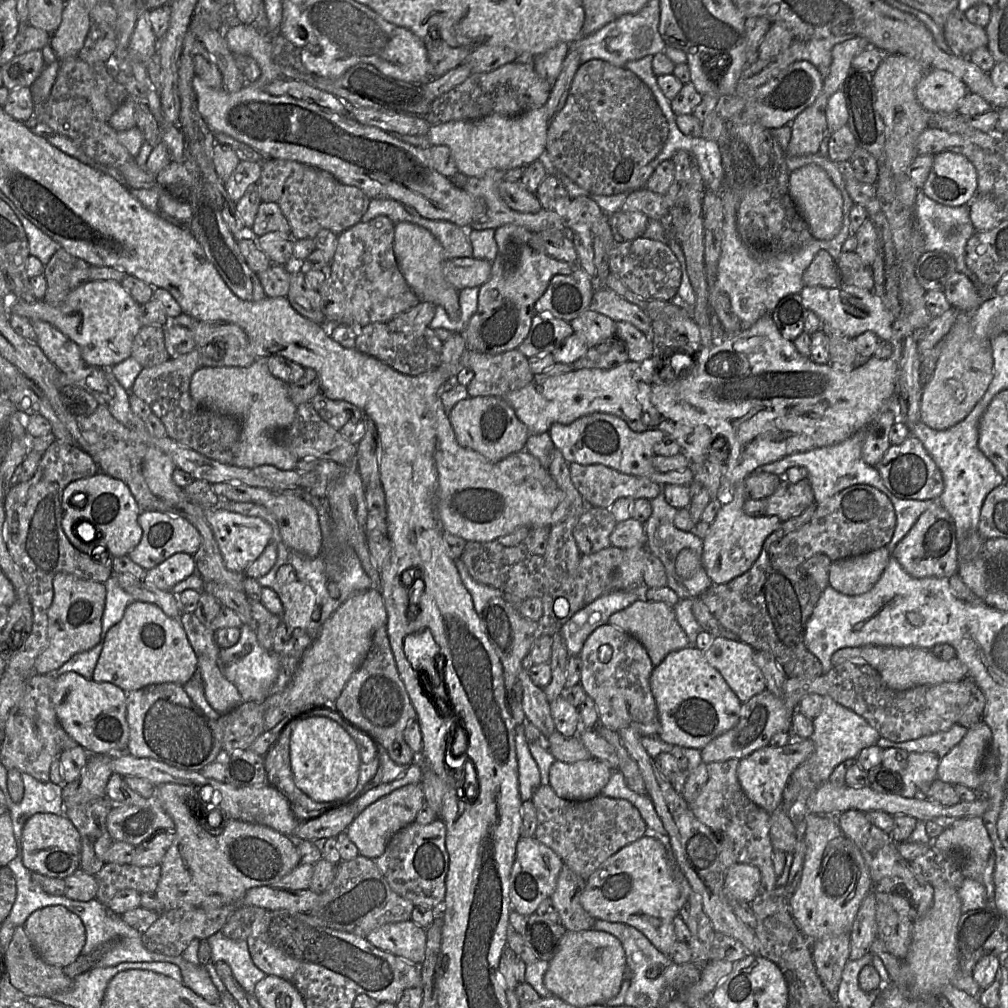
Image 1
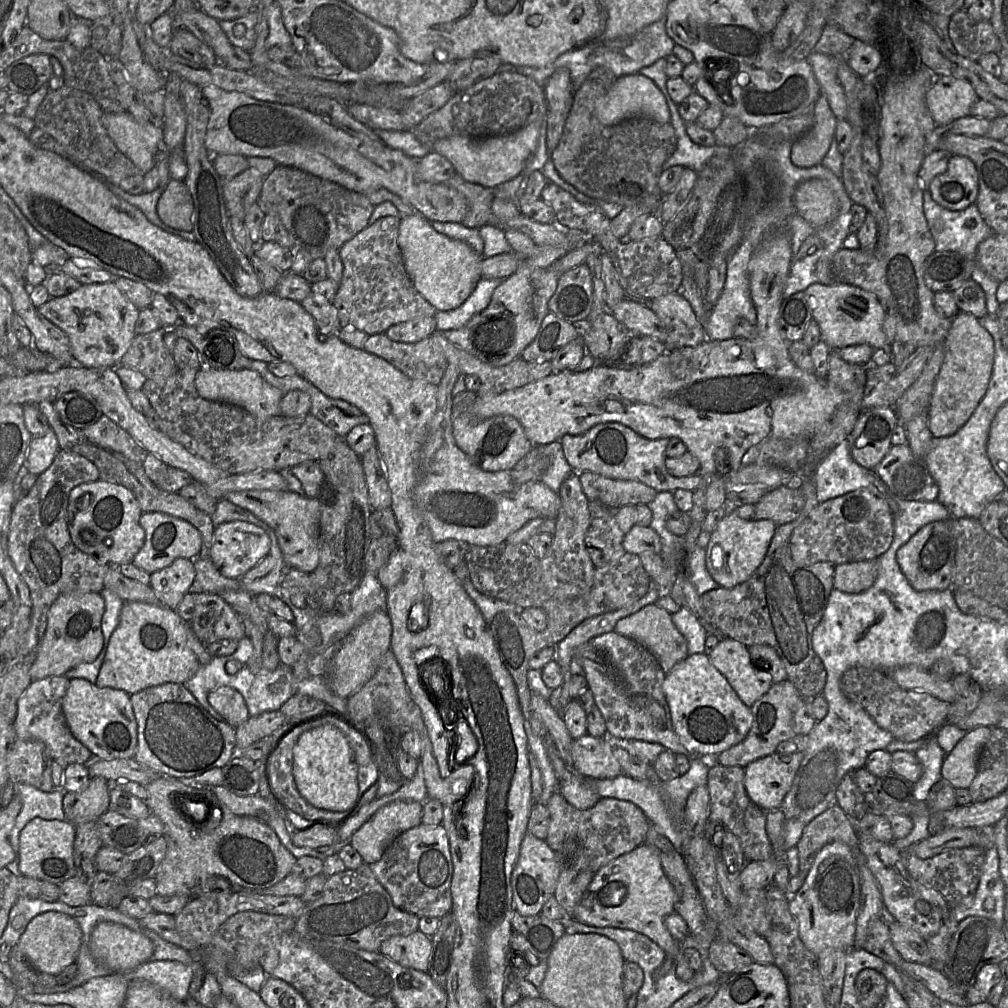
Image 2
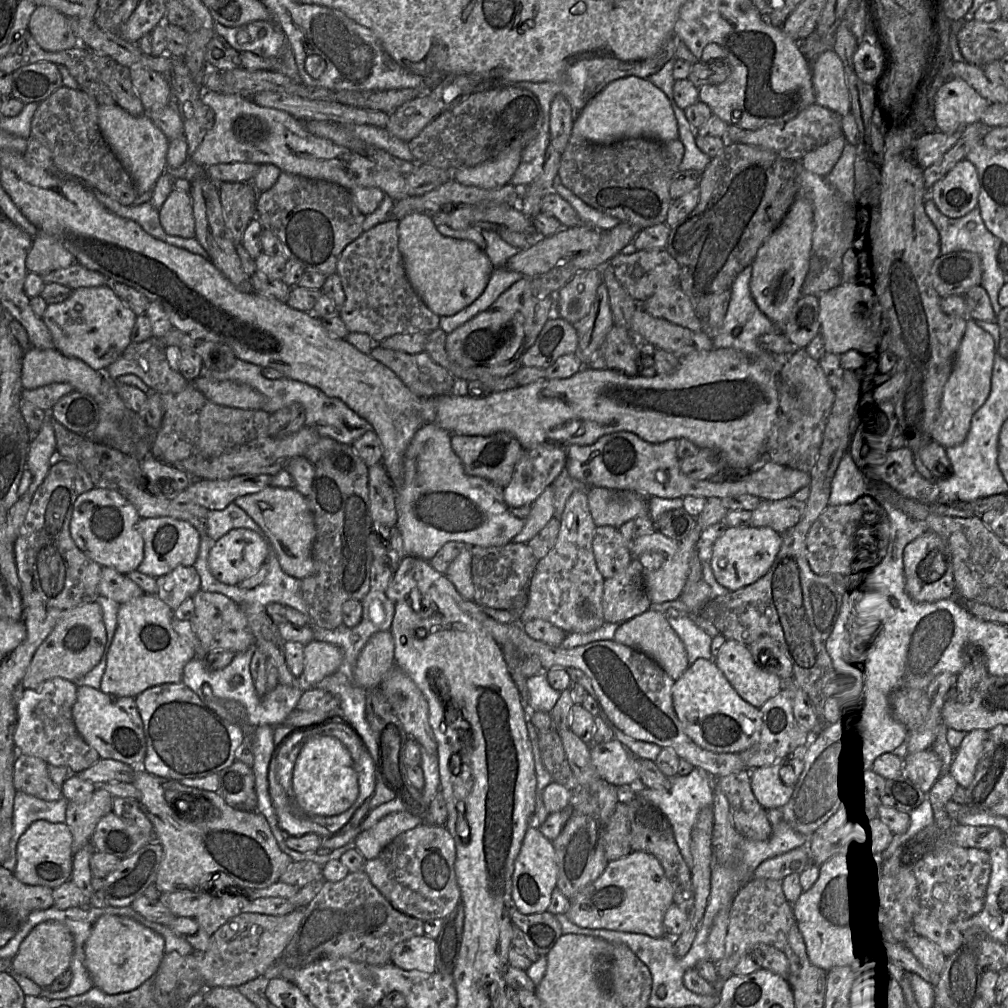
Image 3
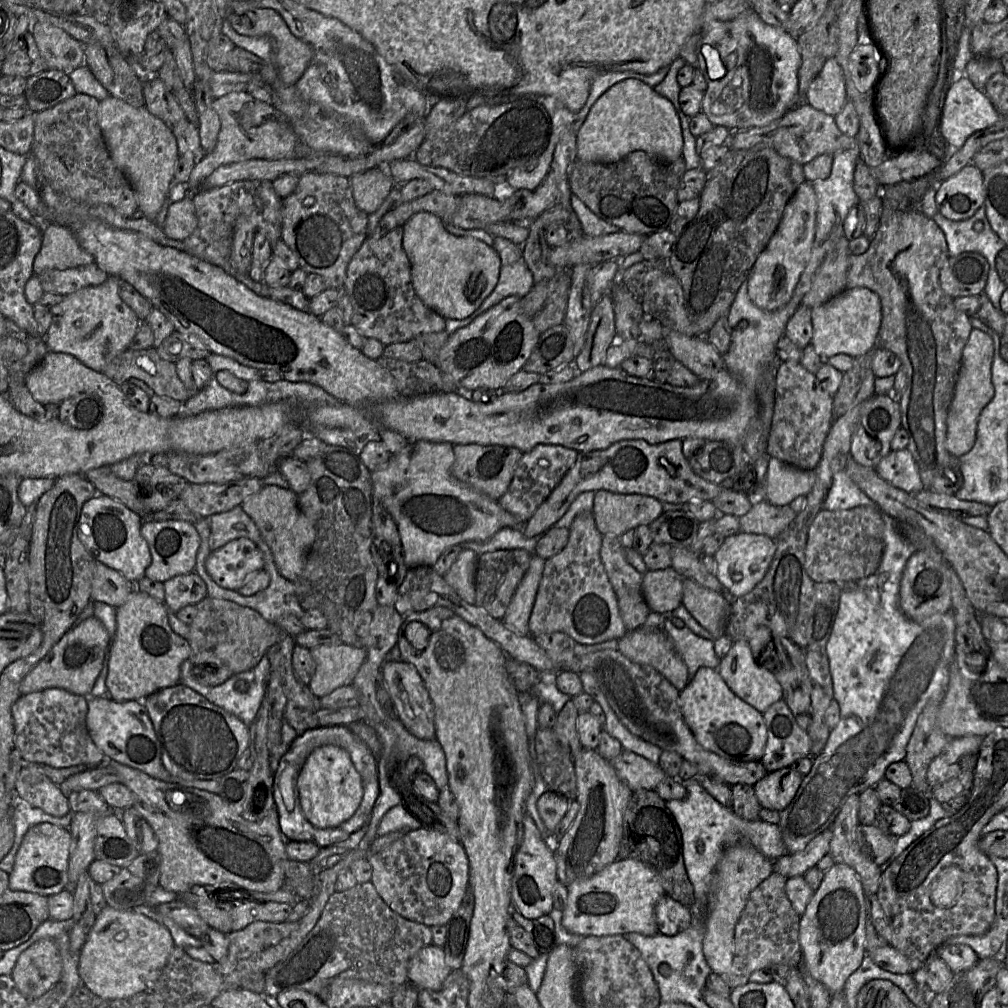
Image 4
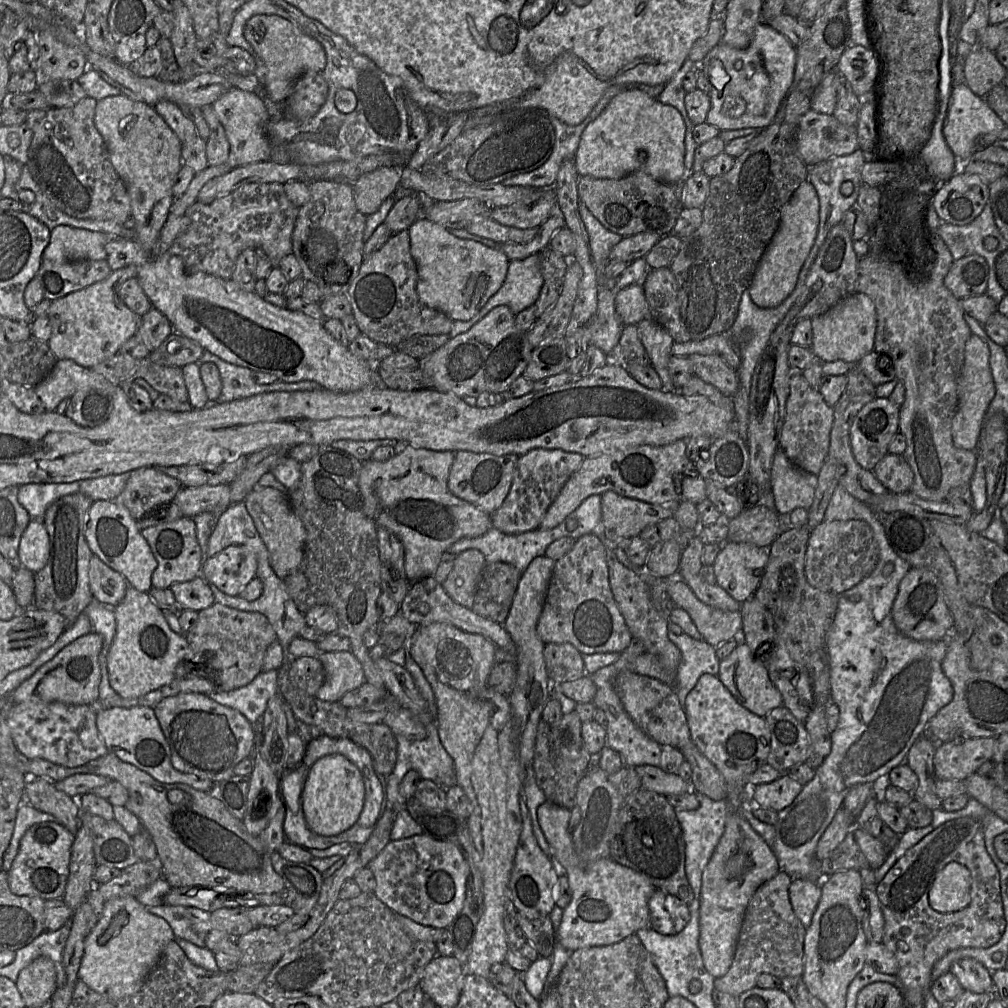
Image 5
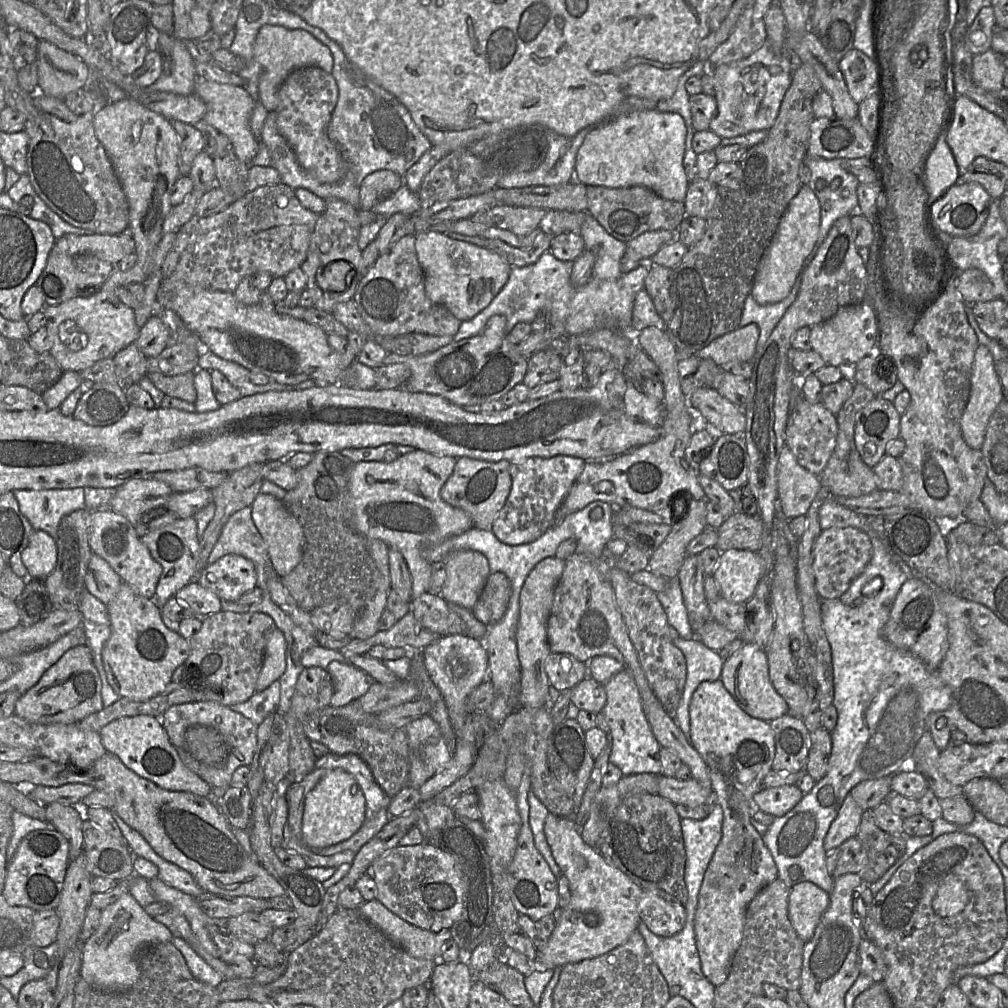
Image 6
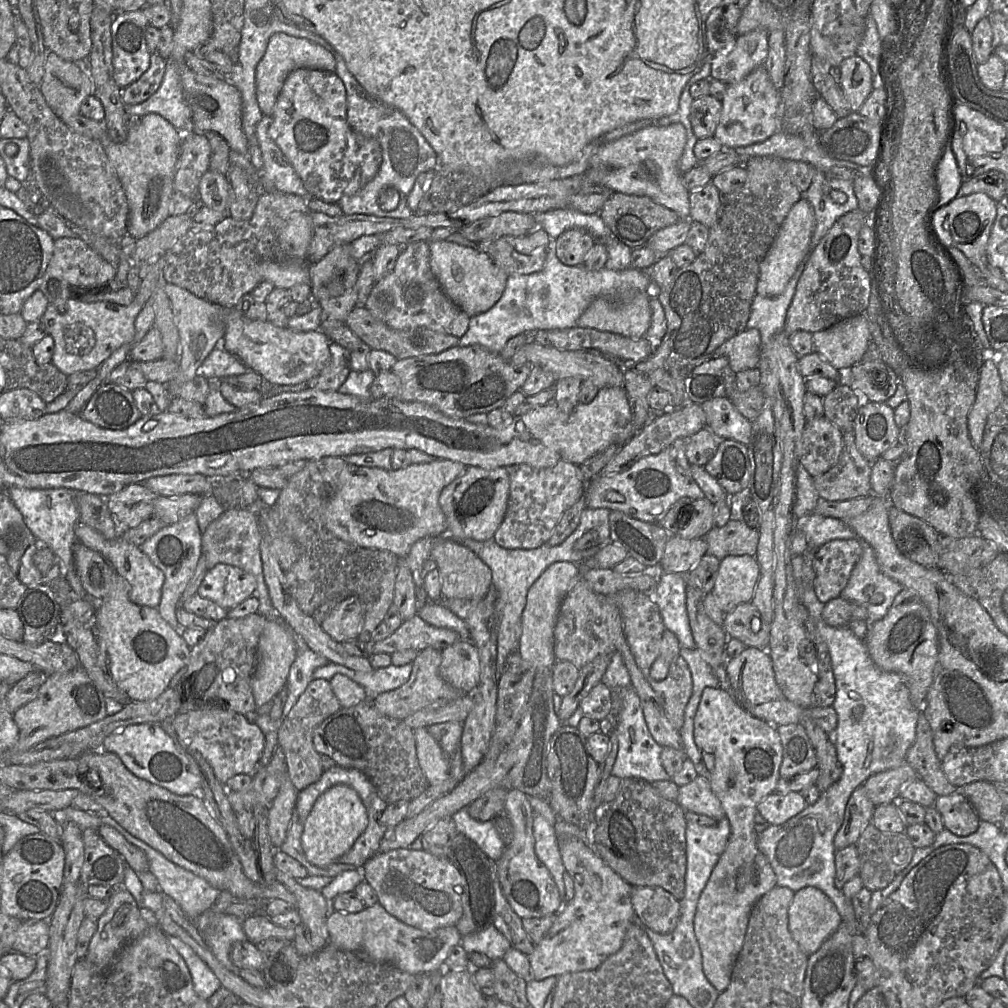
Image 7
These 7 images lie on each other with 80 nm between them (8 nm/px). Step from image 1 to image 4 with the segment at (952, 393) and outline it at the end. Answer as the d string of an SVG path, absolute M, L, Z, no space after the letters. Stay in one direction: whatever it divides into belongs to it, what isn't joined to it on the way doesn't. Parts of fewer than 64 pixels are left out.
M973 328L962 350L961 364L946 418L946 449L956 457L960 457L972 449L979 415L993 398L994 387L991 382L993 351L991 337Z

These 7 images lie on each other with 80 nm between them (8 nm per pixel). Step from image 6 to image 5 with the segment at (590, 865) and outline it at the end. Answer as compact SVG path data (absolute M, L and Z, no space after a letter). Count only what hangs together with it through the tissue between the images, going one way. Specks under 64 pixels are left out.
M550 801L538 807L541 829L552 850L558 867L566 875L571 901L563 909L557 932L558 942L568 951L580 948L607 946L617 943L639 929L650 927L648 900L656 890L643 875L610 858L585 861L576 853L569 829L571 810Z

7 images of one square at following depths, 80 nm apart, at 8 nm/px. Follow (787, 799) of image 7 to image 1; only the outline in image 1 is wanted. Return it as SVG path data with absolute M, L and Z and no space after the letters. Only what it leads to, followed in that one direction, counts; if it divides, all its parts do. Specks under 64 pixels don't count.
M796 738L784 746L767 745L739 760L737 777L747 797L768 813L782 805L783 791L794 770L814 751L810 738Z

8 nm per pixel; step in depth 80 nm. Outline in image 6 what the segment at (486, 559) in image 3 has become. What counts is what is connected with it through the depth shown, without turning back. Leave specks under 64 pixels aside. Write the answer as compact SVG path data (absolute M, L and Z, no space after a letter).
M491 572L472 611L482 623L495 624L504 616L510 595L511 583L507 576L501 572Z

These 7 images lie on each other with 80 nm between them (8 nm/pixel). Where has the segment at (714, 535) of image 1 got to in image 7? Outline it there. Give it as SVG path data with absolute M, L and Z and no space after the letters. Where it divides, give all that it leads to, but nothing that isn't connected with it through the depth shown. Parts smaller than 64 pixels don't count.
M726 556L720 560L712 593L725 614L736 606L751 602L760 568L755 556Z

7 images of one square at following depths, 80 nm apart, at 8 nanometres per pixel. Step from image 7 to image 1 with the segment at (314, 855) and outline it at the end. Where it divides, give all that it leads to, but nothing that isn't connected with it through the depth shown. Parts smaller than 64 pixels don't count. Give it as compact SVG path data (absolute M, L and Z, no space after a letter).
M313 716L294 724L290 739L290 766L296 786L316 802L346 798L356 788L361 762L354 739L336 721Z

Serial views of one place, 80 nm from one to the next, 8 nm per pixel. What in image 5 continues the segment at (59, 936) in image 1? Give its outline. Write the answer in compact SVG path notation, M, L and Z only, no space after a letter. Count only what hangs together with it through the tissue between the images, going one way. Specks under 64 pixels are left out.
M45 956L35 958L18 975L16 986L25 1007L40 1007L50 1001L57 987L54 963Z

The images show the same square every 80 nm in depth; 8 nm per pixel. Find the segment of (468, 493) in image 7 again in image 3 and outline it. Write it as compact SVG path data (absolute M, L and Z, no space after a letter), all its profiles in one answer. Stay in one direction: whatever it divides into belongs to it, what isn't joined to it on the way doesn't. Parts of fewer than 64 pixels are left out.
M506 432L489 436L452 434L451 446L460 458L466 474L486 479L503 489L511 481L516 464L525 451L519 441Z

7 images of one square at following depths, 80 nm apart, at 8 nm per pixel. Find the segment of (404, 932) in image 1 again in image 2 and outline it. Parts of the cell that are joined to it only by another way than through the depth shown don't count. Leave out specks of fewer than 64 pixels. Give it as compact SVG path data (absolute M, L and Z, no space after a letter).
M420 930L407 936L392 936L379 948L380 953L398 964L422 972L427 972L431 950L431 938Z

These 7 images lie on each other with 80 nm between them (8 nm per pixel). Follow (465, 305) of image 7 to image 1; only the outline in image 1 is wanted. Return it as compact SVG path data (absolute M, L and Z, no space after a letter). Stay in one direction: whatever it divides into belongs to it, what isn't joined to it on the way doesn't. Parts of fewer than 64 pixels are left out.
M409 222L395 225L394 252L398 266L407 284L421 301L442 306L450 319L460 317L459 290L451 286L442 273L443 262L447 259L441 243L427 229Z

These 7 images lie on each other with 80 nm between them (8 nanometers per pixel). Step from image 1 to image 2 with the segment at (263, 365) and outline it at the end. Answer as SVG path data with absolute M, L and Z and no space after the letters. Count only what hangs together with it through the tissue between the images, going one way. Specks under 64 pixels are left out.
M251 369L202 370L195 376L195 386L199 395L207 400L225 402L247 410L258 419L282 416L280 402L284 394L267 383L261 375Z

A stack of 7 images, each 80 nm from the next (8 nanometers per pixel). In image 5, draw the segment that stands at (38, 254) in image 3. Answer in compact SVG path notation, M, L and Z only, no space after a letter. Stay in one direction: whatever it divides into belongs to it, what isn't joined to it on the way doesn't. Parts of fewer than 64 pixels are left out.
M56 226L42 254L43 263L63 264L78 260L106 260L105 246L117 236L89 230Z

